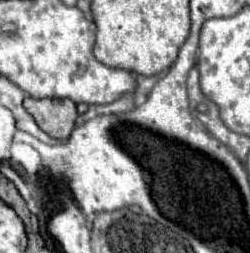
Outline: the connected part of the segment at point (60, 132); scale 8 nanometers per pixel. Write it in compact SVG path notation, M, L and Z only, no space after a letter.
M31 98L23 102L25 110L35 118L39 128L55 140L69 140L69 134L75 128L77 110L75 102L69 98Z

